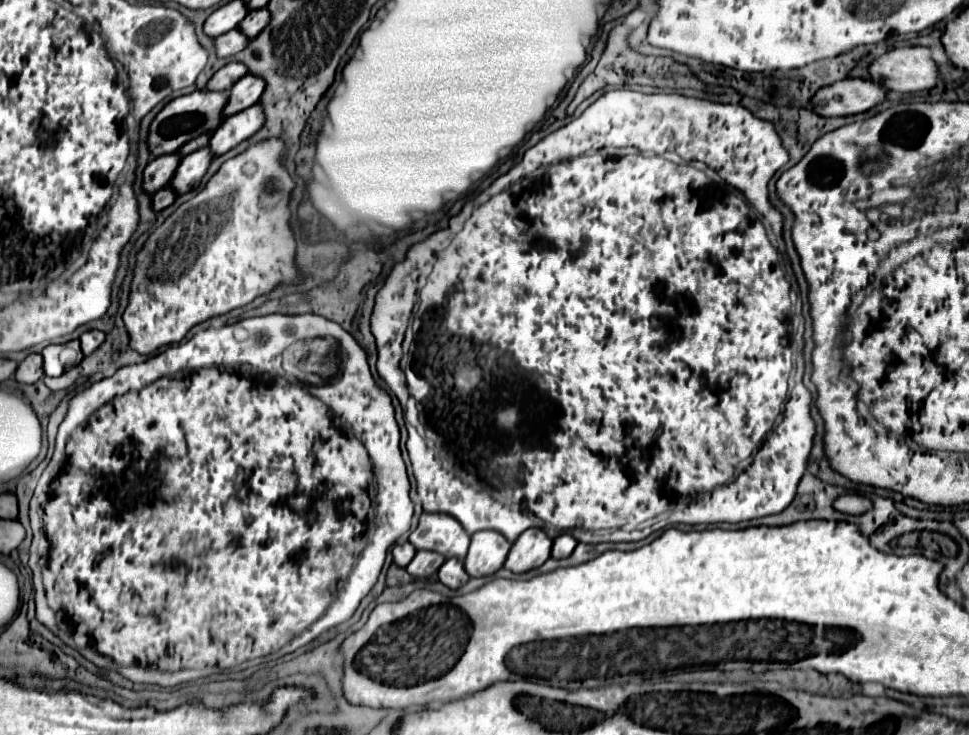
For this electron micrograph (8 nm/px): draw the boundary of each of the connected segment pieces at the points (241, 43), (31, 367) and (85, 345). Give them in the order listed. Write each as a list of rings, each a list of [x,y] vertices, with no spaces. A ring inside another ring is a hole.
[[[231,30],[227,34],[221,34],[215,38],[217,56],[235,56],[249,44],[249,36],[245,36],[241,30]]]
[[[29,354],[17,368],[17,382],[35,384],[43,378],[43,358],[41,354]]]
[[[89,330],[89,332],[81,334],[79,342],[81,342],[81,350],[83,350],[83,354],[89,356],[89,354],[93,354],[93,352],[105,342],[105,334],[99,332],[99,330]]]

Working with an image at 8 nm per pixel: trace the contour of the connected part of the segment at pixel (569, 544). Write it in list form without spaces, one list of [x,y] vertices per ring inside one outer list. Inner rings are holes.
[[[561,534],[559,538],[555,538],[553,542],[553,552],[551,556],[553,558],[567,558],[577,546],[577,540],[571,536],[571,534]]]

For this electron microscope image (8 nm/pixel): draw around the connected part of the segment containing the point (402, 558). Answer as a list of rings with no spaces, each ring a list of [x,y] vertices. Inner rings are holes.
[[[405,542],[403,546],[399,546],[399,544],[395,544],[393,546],[393,550],[391,550],[391,554],[393,554],[393,562],[397,564],[397,566],[401,566],[401,568],[405,568],[411,560],[413,560],[413,556],[415,556],[415,548],[409,544],[409,542]]]

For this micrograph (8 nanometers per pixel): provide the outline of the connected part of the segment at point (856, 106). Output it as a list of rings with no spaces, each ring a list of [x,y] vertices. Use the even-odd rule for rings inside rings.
[[[845,78],[819,90],[811,102],[821,116],[851,116],[879,106],[885,96],[887,90],[873,80]]]

